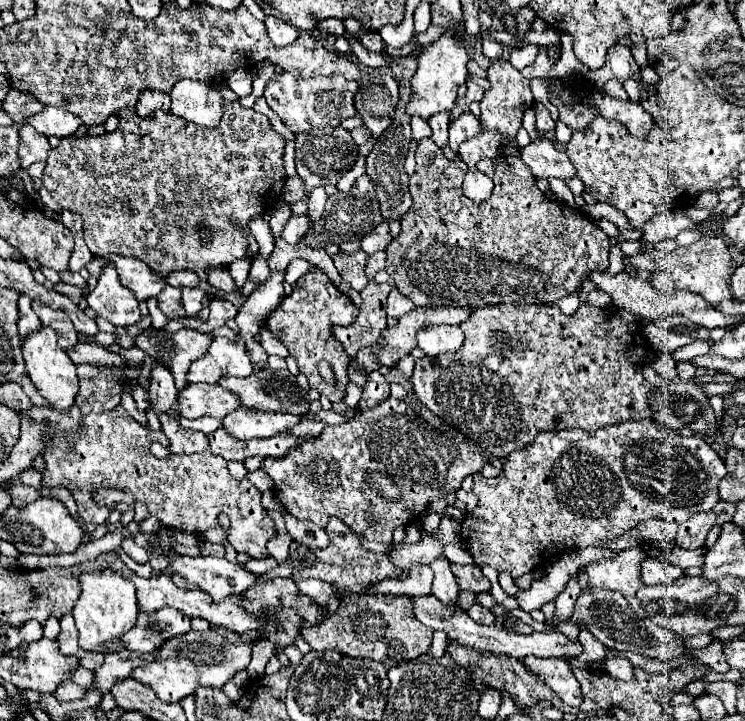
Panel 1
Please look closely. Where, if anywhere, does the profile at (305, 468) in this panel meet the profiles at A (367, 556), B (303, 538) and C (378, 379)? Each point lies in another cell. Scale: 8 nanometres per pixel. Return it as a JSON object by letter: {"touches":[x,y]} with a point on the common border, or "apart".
{"A":{"touches":[345,524]},"B":{"touches":[304,519]},"C":{"touches":[373,406]}}

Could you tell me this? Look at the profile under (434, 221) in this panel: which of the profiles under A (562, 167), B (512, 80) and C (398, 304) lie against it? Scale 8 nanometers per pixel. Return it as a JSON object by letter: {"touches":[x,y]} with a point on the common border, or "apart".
{"A":{"touches":[528,167]},"B":{"touches":[488,158]},"C":{"touches":[404,295]}}

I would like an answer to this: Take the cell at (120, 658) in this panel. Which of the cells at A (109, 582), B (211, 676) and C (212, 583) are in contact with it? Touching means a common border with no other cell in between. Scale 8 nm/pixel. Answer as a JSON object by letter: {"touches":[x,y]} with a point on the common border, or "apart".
{"A":{"touches":[114,651]},"B":{"touches":[142,666]},"C":"apart"}

